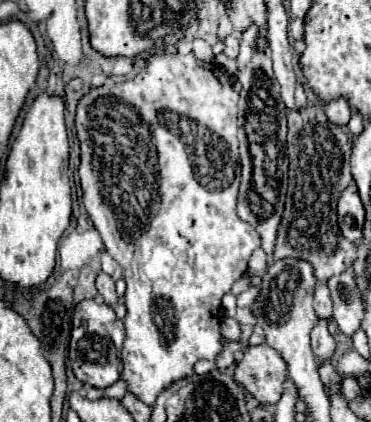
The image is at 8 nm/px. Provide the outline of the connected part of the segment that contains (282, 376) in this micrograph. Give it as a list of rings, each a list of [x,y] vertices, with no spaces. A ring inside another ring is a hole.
[[[263,343],[247,347],[233,377],[247,395],[255,397],[261,405],[269,405],[281,399],[283,383],[287,379],[287,365],[273,347]]]

